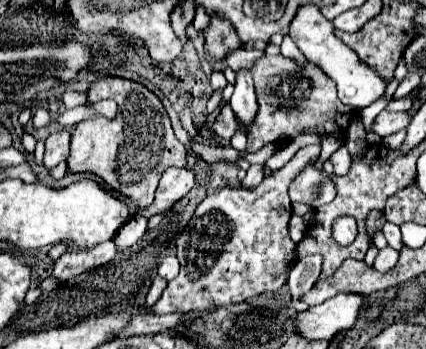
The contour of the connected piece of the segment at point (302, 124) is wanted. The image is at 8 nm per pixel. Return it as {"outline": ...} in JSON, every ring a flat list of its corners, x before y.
{"outline":[[264,55,252,67,254,87,258,97,258,113,254,121,244,127,234,115,230,103,220,107,220,115,216,117,214,131,222,139,230,139,238,129,242,129,248,137,246,151,256,151,266,143,294,139,300,133,318,133,318,135,336,135,344,137,348,127,356,121,358,109,344,105,336,95,336,83,312,61,306,59,304,67,294,59,286,59,282,55]]}

